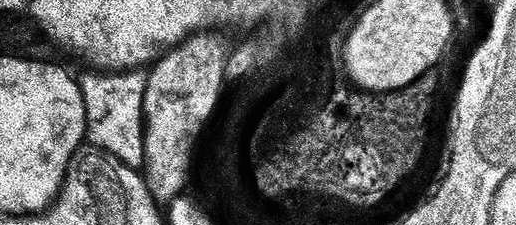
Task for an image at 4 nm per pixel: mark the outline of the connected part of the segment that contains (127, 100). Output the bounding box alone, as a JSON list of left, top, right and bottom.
[79,71,148,170]

